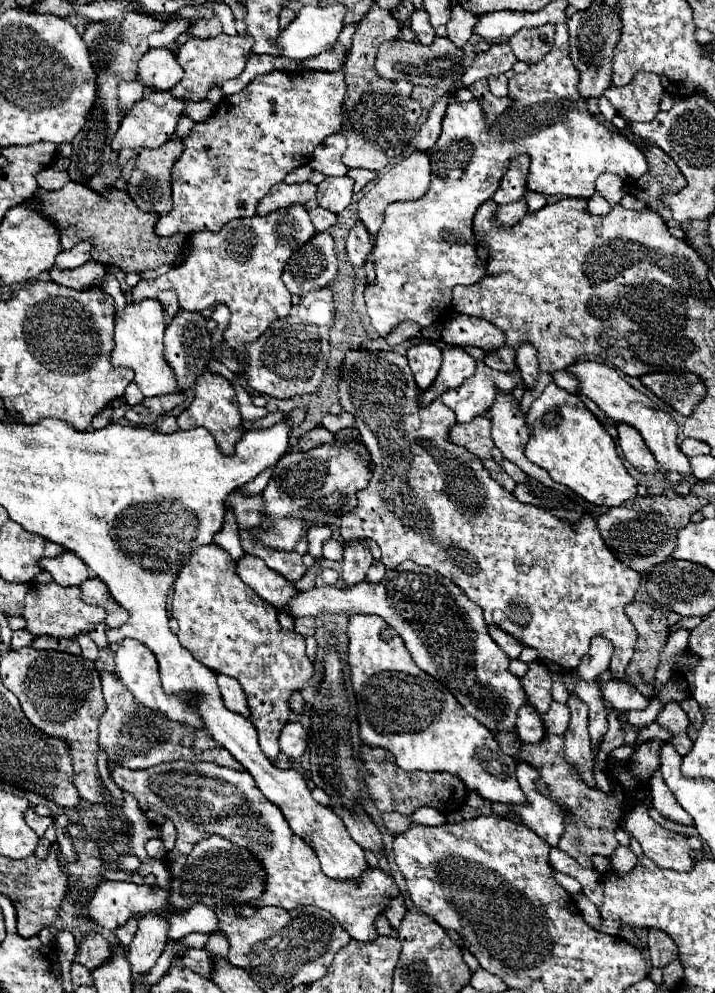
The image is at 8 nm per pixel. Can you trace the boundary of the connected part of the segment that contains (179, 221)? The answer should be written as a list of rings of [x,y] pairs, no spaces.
[[[344,66],[336,72],[270,72],[256,76],[242,92],[224,96],[210,118],[198,122],[184,142],[184,152],[172,168],[174,208],[160,216],[156,234],[172,236],[176,232],[194,234],[200,230],[220,230],[234,218],[254,216],[258,200],[298,166],[310,162],[312,150],[342,126],[342,100],[346,94]]]

